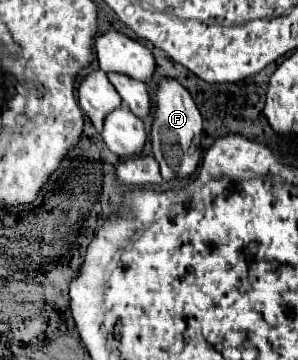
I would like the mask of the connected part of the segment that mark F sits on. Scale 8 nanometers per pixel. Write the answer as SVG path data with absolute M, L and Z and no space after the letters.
M162 79L156 91L156 113L154 113L154 125L150 133L152 141L152 153L154 159L160 165L160 173L164 181L184 181L190 179L200 163L200 157L192 155L192 145L200 141L202 137L202 115L198 107L194 105L190 93L174 79Z

